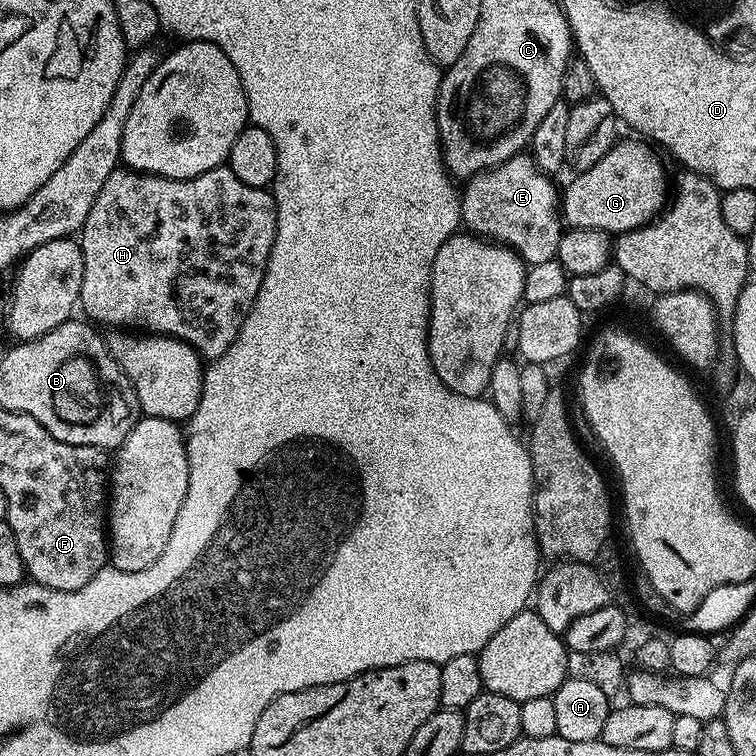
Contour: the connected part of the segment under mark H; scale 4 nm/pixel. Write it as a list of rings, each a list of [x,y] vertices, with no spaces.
[[[227,166],[206,170],[206,174],[198,174],[192,180],[147,178],[142,174],[129,174],[123,171],[114,171],[110,178],[106,178],[86,222],[78,233],[78,243],[84,259],[79,307],[82,312],[84,308],[83,315],[97,325],[109,324],[112,328],[145,328],[148,334],[181,340],[205,361],[214,361],[222,354],[226,354],[229,346],[236,341],[238,330],[256,301],[256,295],[264,281],[264,273],[268,271],[268,259],[276,241],[276,200],[268,188],[246,186],[246,182],[237,178]]]

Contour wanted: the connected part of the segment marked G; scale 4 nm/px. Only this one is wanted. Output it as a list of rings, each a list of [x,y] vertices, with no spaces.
[[[617,143],[615,146],[611,147],[607,154],[601,158],[600,161],[594,166],[590,166],[589,169],[584,171],[577,171],[575,173],[576,177],[573,178],[572,181],[569,182],[565,188],[562,188],[562,199],[559,201],[558,208],[562,213],[562,220],[568,228],[598,228],[601,232],[606,232],[609,234],[619,234],[622,232],[629,232],[634,228],[640,228],[641,225],[649,223],[656,219],[657,216],[661,215],[663,204],[665,205],[666,196],[664,200],[664,170],[660,166],[656,156],[654,153],[650,152],[644,145],[642,144],[621,144]]]

